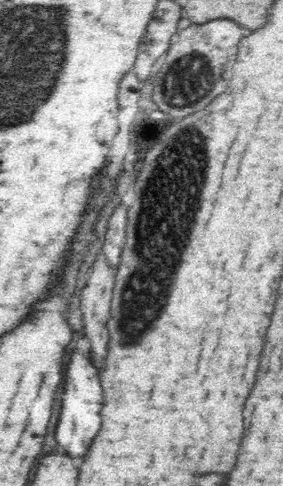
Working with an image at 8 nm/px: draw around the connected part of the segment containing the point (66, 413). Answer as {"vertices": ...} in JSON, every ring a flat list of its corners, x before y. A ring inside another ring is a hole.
{"vertices":[[72,351,72,358,66,370,66,389,60,408,60,420,56,426,55,439,68,456,84,458,90,450,92,440,100,430,100,410,102,410,102,388,98,378,98,368,93,365,89,355]]}

